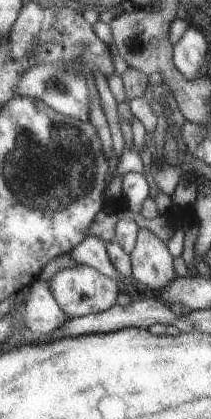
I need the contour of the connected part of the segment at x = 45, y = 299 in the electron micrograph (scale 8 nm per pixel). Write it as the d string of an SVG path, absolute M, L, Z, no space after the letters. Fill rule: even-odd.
M42 280L32 282L30 296L23 305L23 324L32 333L48 335L71 317L59 308L48 284Z

